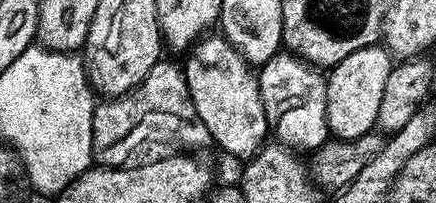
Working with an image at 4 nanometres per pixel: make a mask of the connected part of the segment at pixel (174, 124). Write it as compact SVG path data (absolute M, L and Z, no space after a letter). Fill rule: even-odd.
M161 59L134 90L96 104L92 121L92 147L99 147L99 139L103 139L103 143L111 139L111 162L115 167L121 167L126 164L129 146L139 133L145 135L155 130L167 135L183 135L192 148L208 148L210 143L199 139L199 127L202 125L204 123L198 117L190 97L184 70L178 64L176 66L167 59Z

